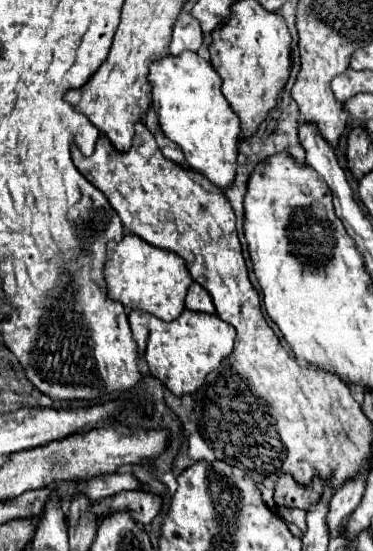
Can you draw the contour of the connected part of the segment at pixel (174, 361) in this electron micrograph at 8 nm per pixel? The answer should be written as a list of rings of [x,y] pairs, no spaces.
[[[132,309],[130,311],[130,325],[146,325],[148,327],[148,347],[146,347],[146,361],[150,367],[150,373],[154,377],[158,377],[174,395],[182,397],[184,393],[194,393],[206,379],[208,373],[212,373],[224,357],[230,355],[232,345],[234,345],[234,337],[236,337],[236,329],[222,321],[216,313],[194,313],[190,309],[186,309],[178,319],[174,319],[172,323],[164,323],[162,319],[154,317],[154,315],[146,315],[140,309]]]

